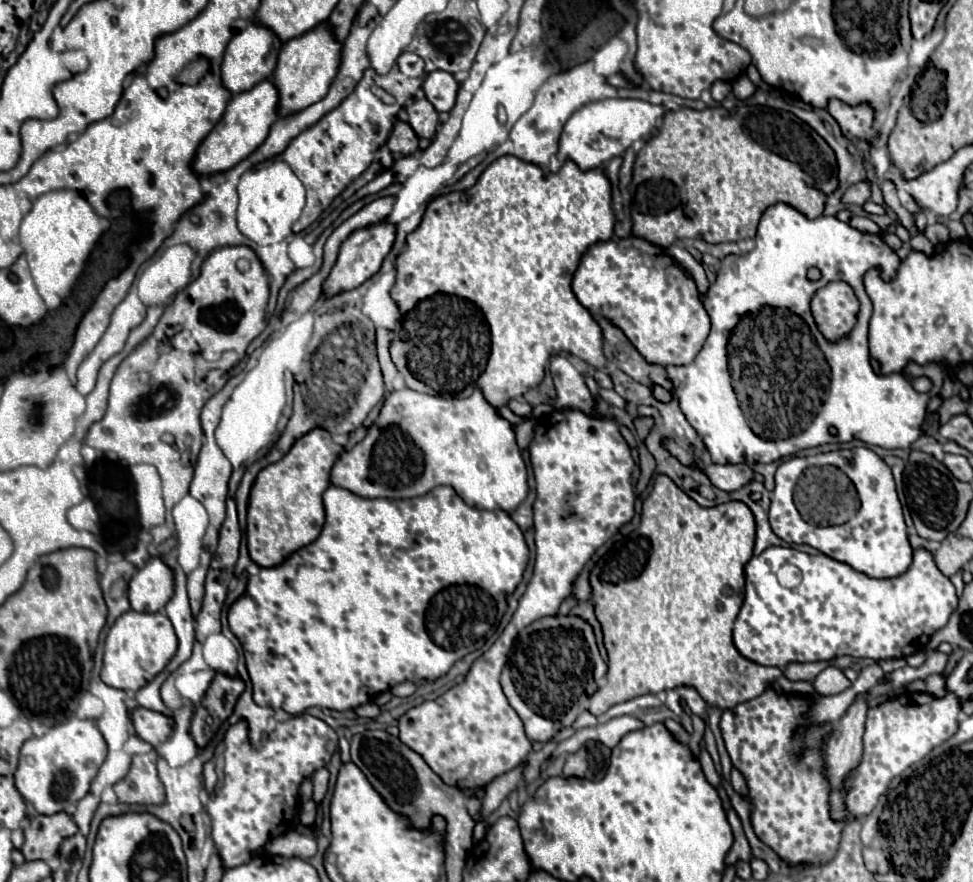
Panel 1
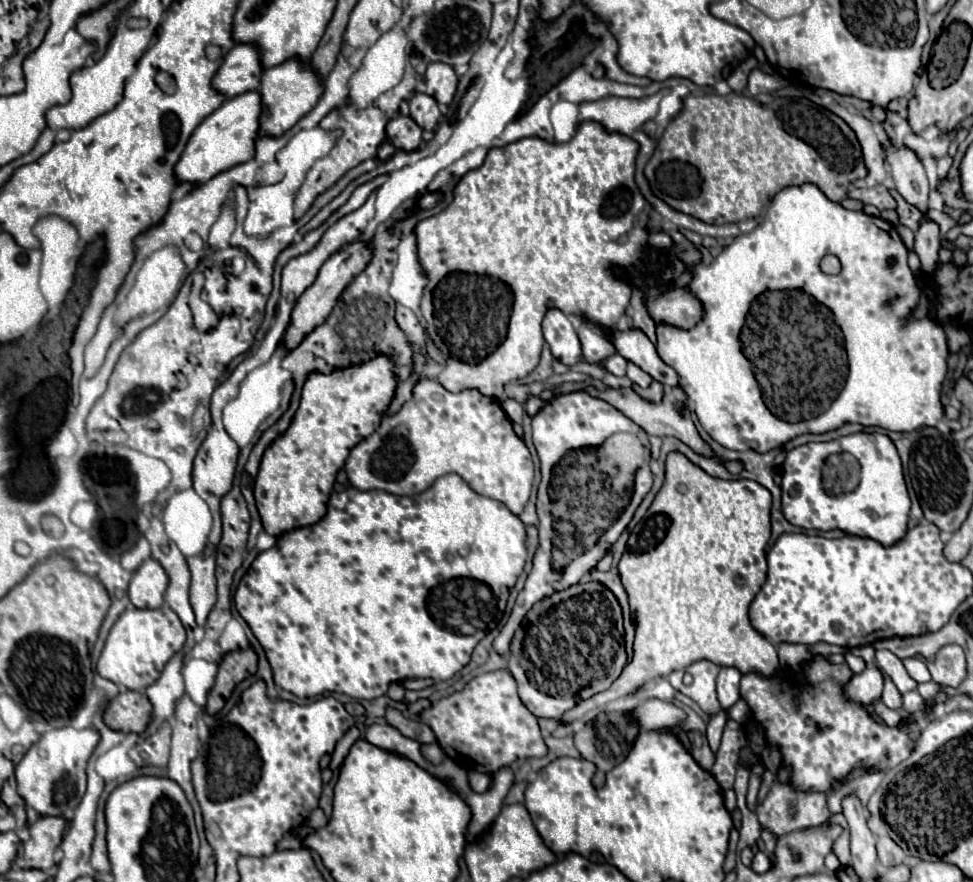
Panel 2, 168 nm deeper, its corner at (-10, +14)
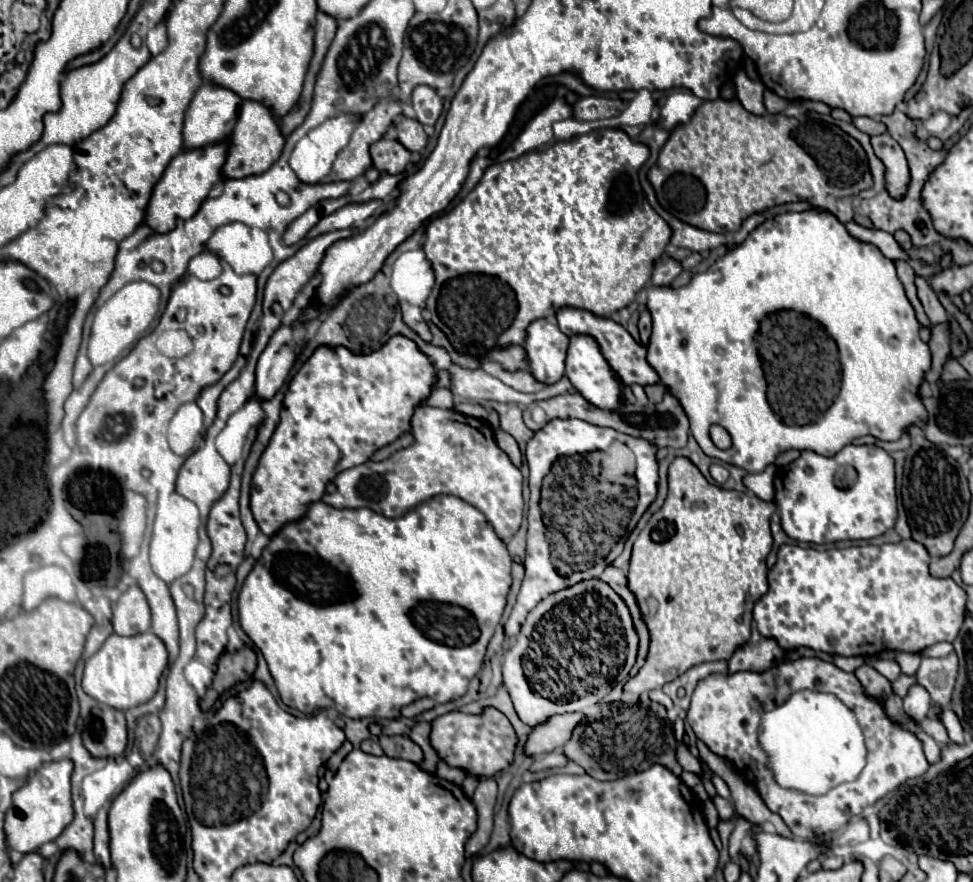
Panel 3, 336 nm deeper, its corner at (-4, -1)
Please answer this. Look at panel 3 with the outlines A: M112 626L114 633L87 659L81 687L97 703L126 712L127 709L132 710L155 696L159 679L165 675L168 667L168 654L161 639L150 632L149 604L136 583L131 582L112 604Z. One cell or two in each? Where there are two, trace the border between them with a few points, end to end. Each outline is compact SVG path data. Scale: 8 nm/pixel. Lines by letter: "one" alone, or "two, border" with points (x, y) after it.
A: two, border (149, 632), (145, 631), (129, 636), (114, 633)

